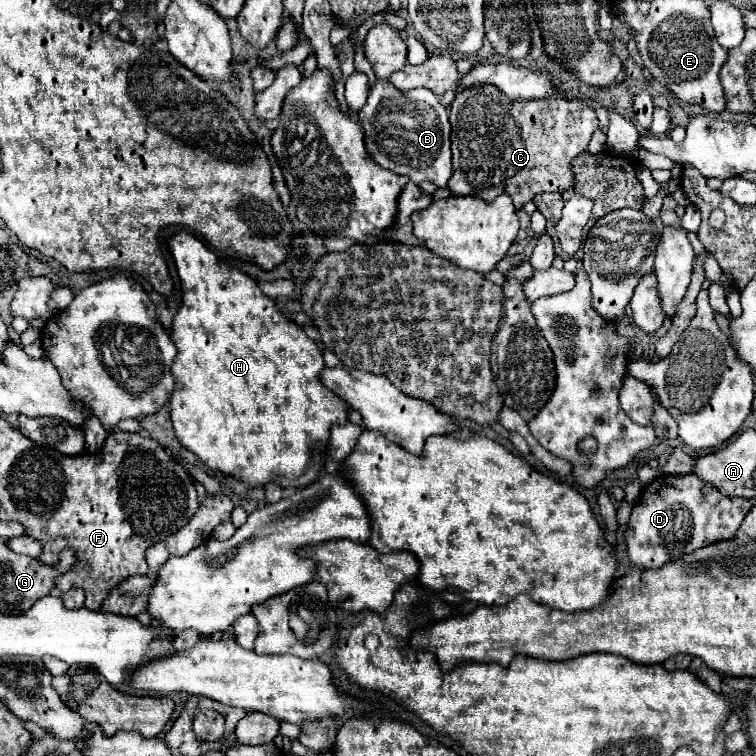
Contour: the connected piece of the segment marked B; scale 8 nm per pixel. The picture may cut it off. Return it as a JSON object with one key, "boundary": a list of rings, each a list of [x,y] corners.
{"boundary":[[[378,79],[368,97],[368,129],[364,129],[364,143],[368,157],[376,165],[408,177],[416,185],[428,179],[436,187],[446,187],[452,177],[448,111],[434,93],[430,107],[410,97],[410,93],[396,91],[388,81]]]}

